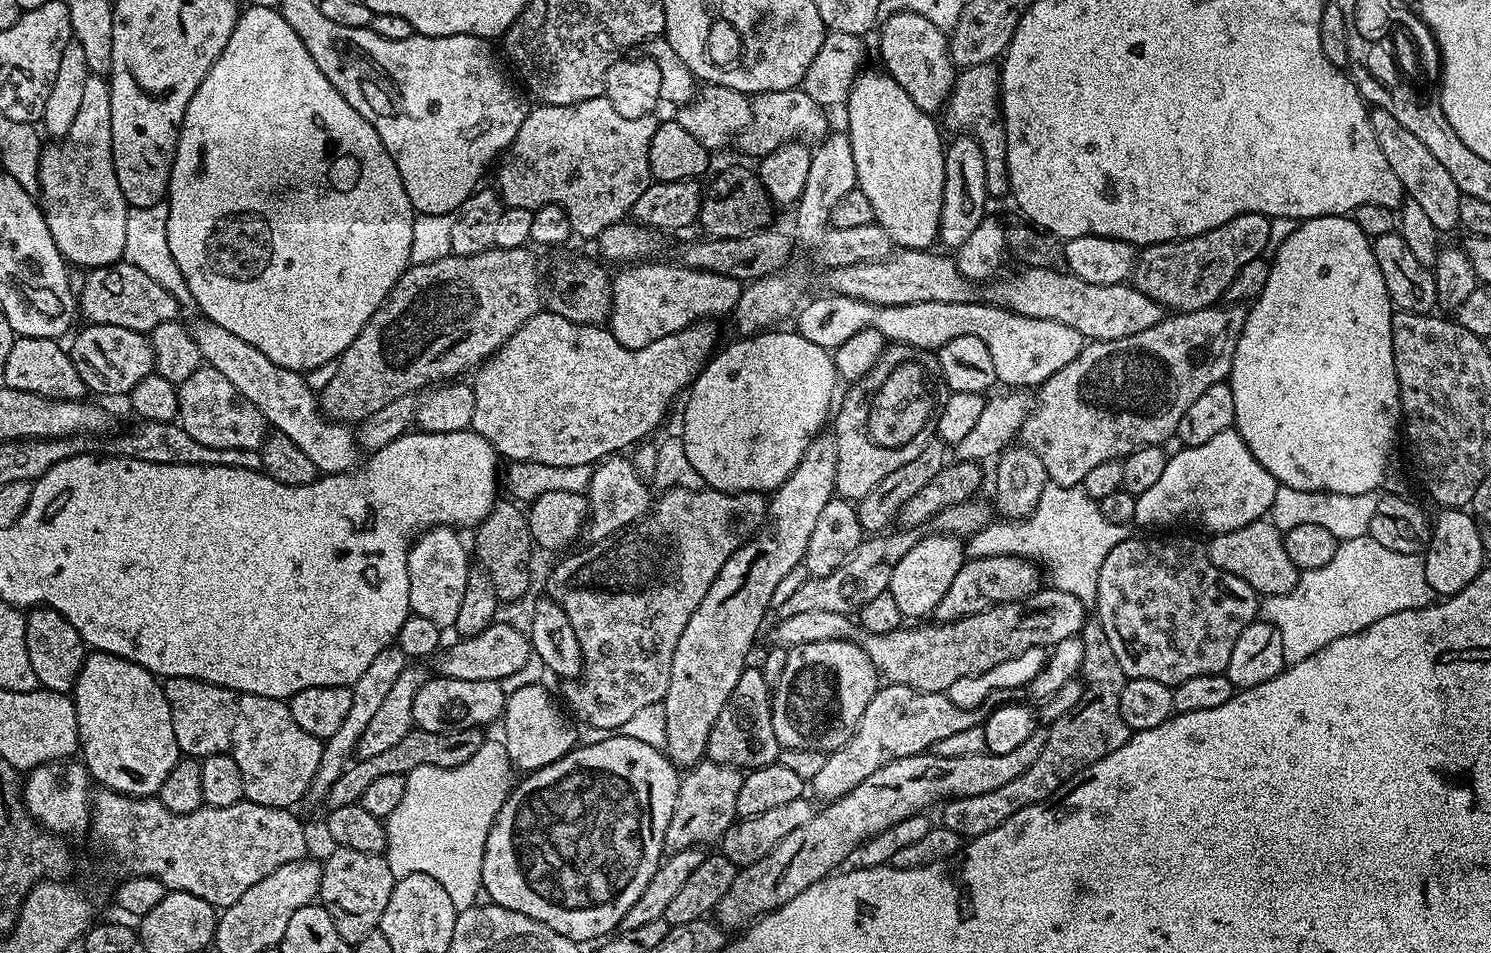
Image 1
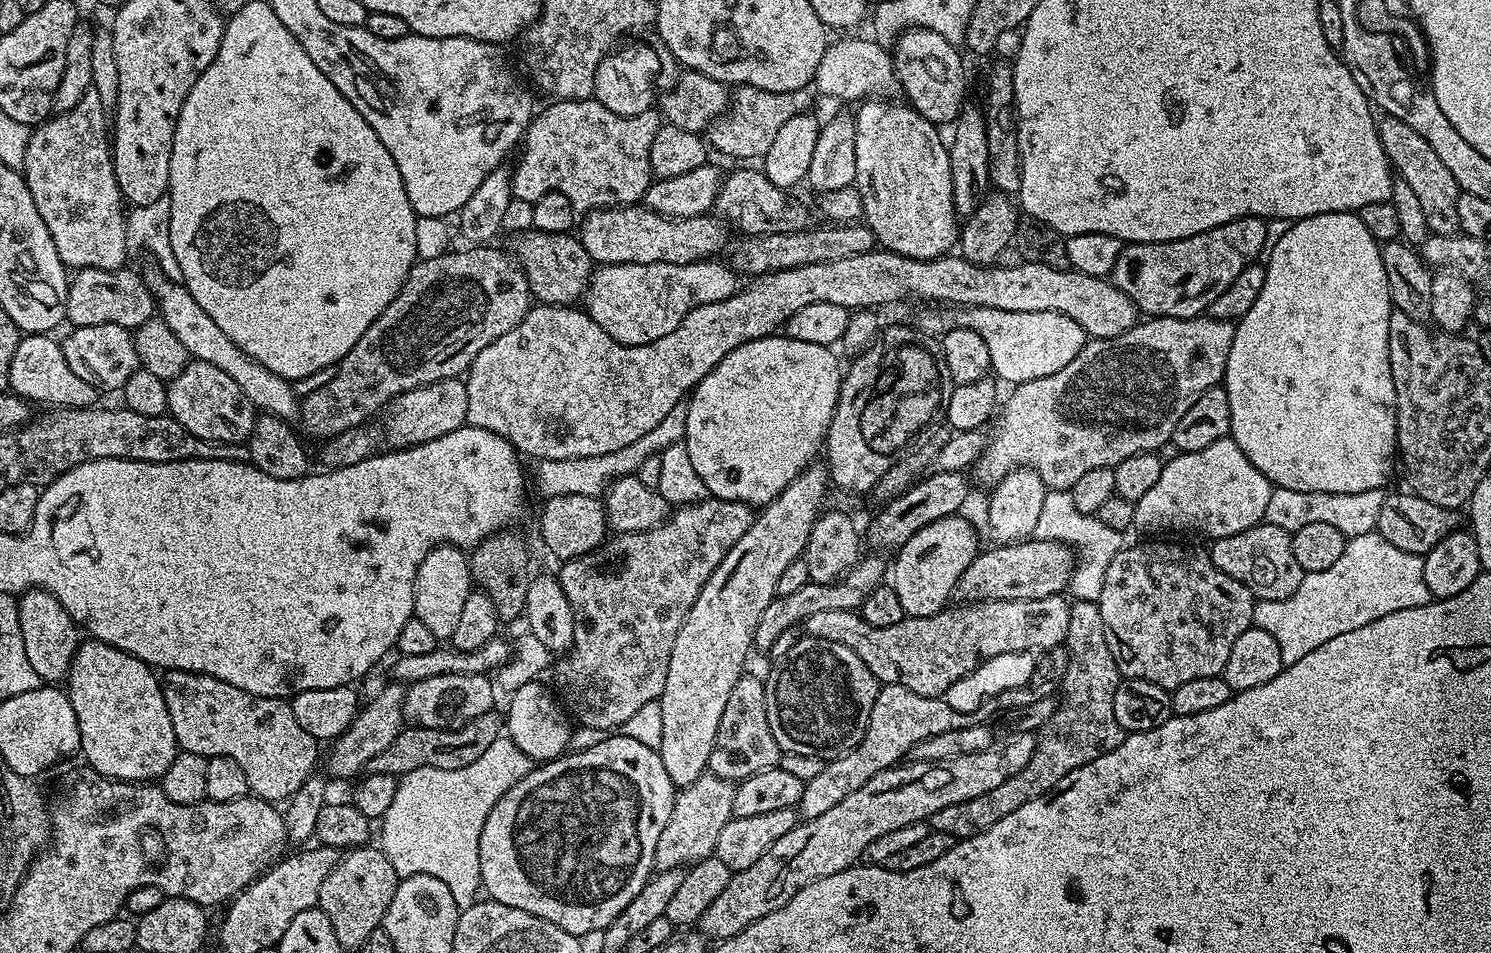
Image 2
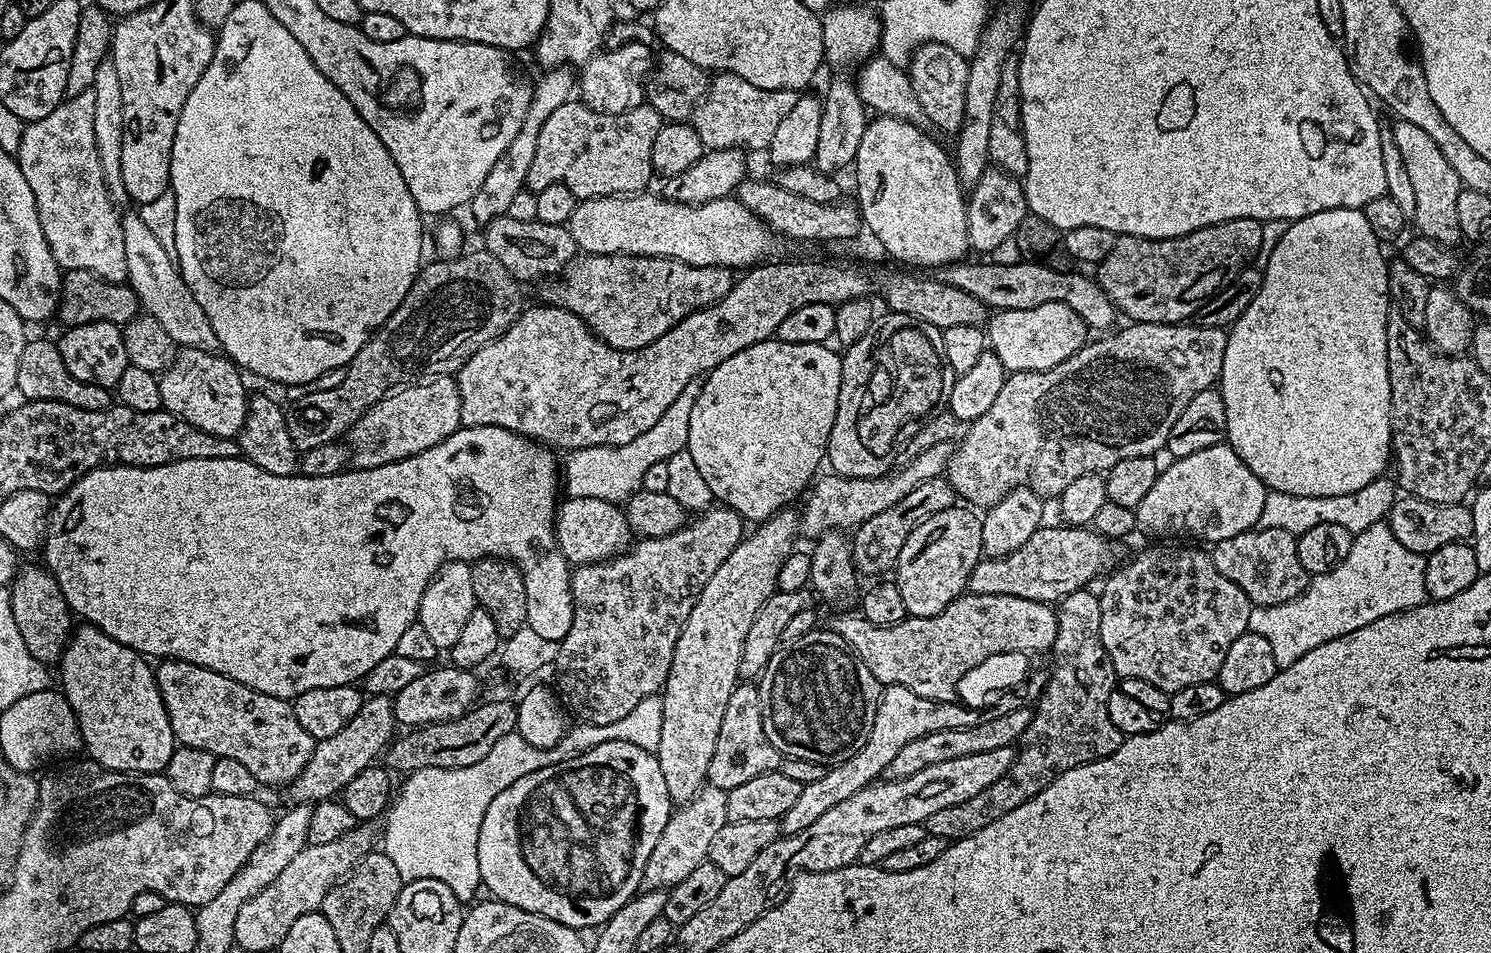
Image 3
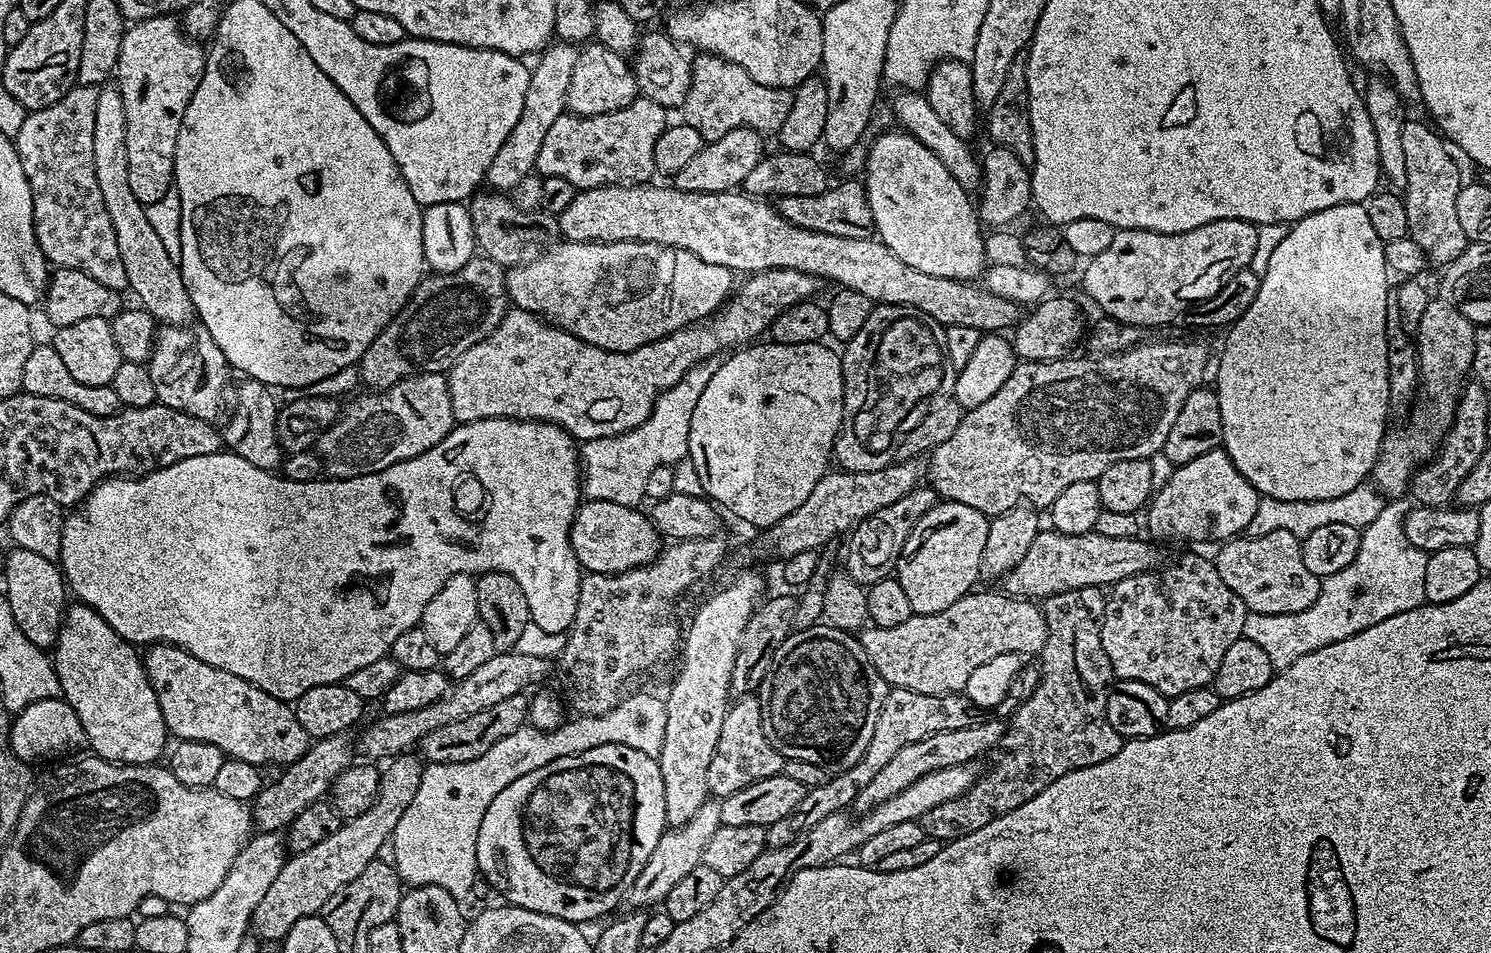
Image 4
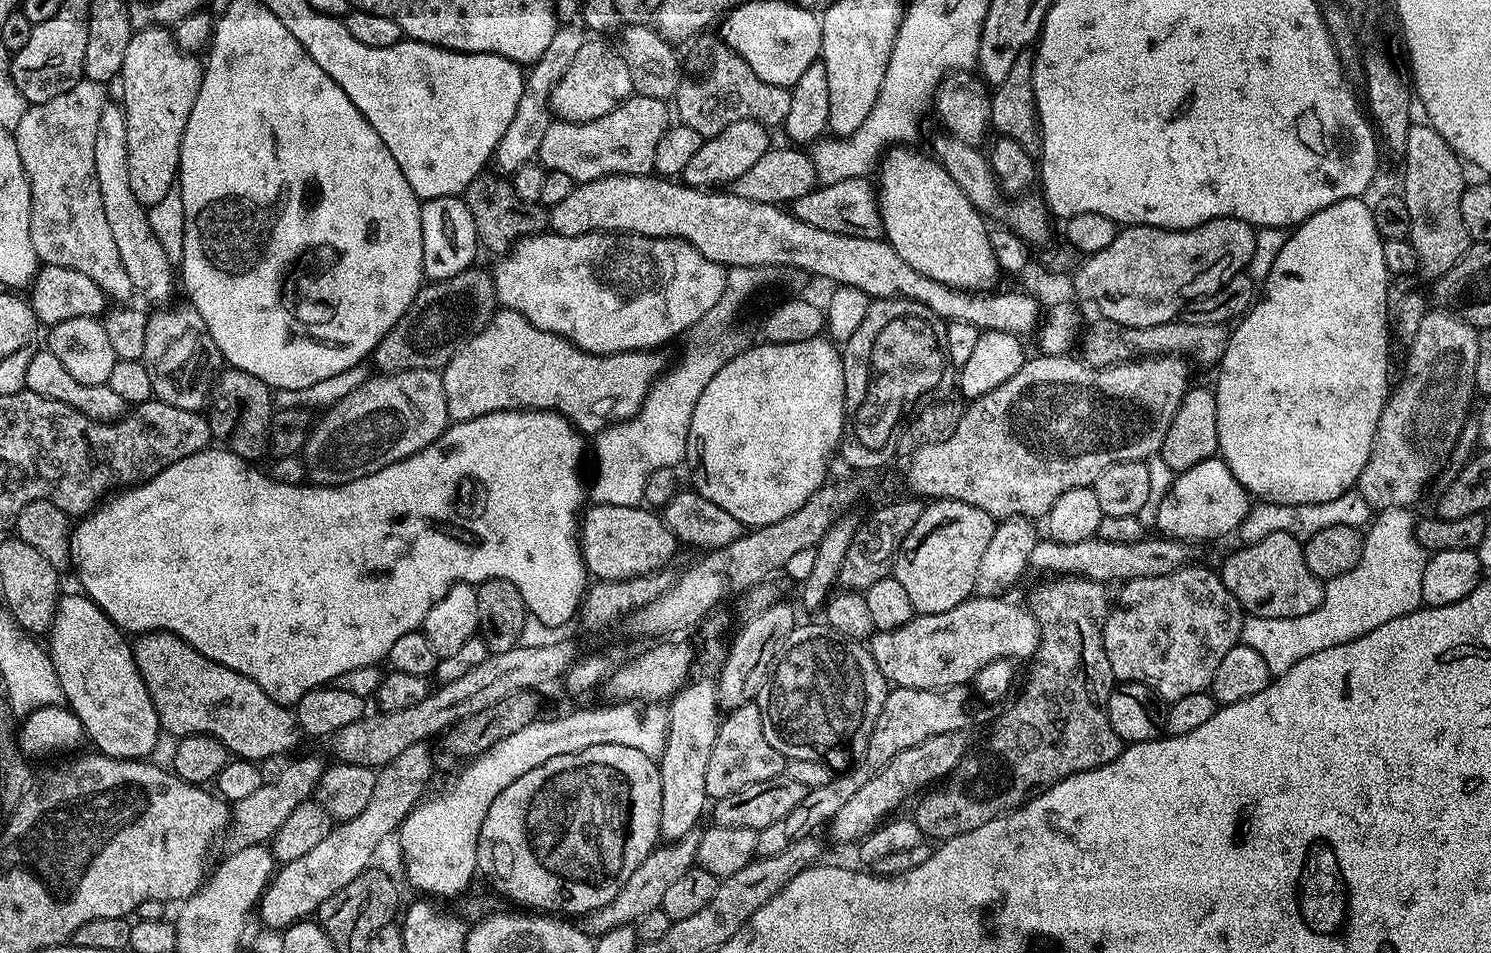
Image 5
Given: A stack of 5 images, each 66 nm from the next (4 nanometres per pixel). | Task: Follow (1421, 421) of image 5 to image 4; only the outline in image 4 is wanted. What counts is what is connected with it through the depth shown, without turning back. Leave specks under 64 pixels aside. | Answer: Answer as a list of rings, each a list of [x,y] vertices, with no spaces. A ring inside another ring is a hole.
[[[1442,298],[1429,299],[1426,311],[1422,313],[1422,322],[1418,322],[1418,330],[1414,333],[1419,376],[1412,421],[1409,422],[1408,428],[1385,431],[1380,453],[1372,468],[1370,480],[1380,496],[1403,497],[1400,495],[1409,491],[1418,465],[1436,455],[1441,441],[1452,426],[1456,406],[1460,402],[1460,393],[1472,370],[1475,333],[1473,324],[1462,314],[1458,314],[1454,306],[1450,306]]]

